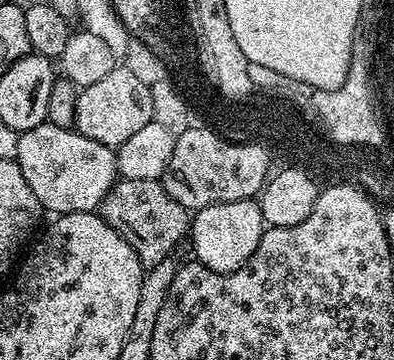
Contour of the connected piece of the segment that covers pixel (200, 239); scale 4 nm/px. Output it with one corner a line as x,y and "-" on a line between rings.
257,199
219,202
219,204
209,204
207,208
197,209
193,213
192,223
188,228
188,244
194,247
193,259
197,263
208,266
208,270
235,272
237,268
244,266
248,262
248,258
252,258
252,254
260,242
263,231
264,221

